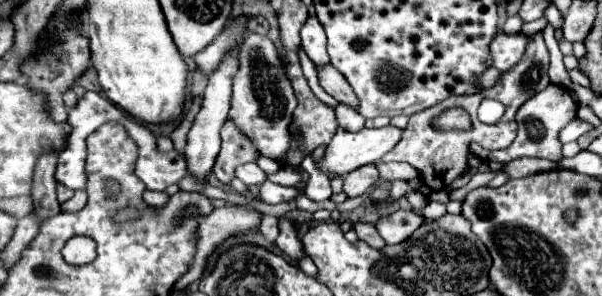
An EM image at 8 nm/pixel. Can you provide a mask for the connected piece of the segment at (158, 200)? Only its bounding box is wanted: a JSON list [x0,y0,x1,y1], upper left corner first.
[143,191,169,207]

